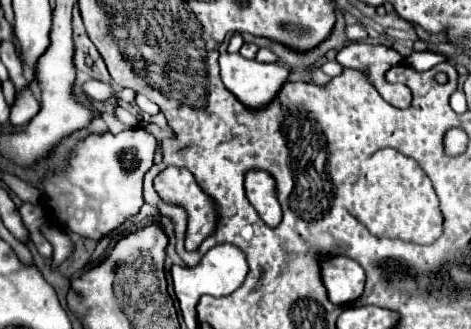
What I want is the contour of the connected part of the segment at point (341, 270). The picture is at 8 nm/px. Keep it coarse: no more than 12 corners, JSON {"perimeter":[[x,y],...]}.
{"perimeter":[[348,257],[320,263],[328,299],[350,305],[364,291],[364,269]]}

